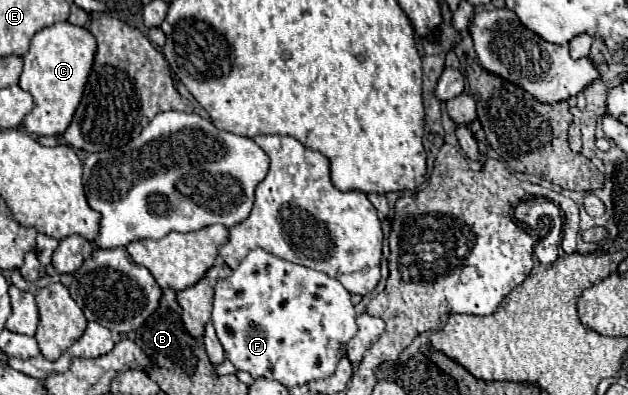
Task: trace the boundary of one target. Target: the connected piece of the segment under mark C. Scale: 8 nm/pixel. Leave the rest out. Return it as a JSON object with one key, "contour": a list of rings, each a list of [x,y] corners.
{"contour":[[[54,23],[32,37],[30,51],[24,55],[24,71],[20,75],[20,87],[34,97],[34,109],[24,117],[22,125],[28,133],[62,135],[72,121],[72,115],[80,103],[92,61],[96,51],[96,39],[84,27],[70,23]]]}

